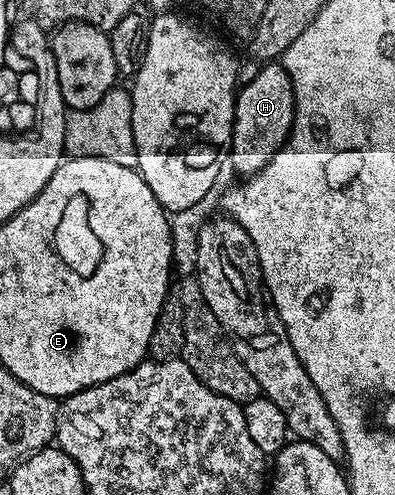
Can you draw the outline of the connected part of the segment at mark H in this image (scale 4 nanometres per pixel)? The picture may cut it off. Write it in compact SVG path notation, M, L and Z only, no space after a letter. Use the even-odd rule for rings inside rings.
M261 64L258 75L250 83L239 86L232 120L231 152L236 152L236 165L247 171L259 170L266 164L292 132L296 100L292 94L292 80L283 64Z

